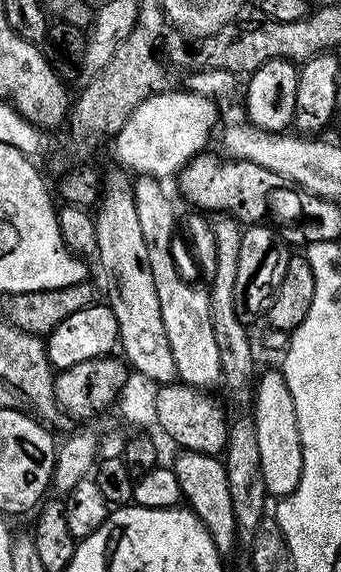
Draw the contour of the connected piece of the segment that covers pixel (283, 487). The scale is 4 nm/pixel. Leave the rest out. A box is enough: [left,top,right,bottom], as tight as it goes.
[252,368,304,499]

